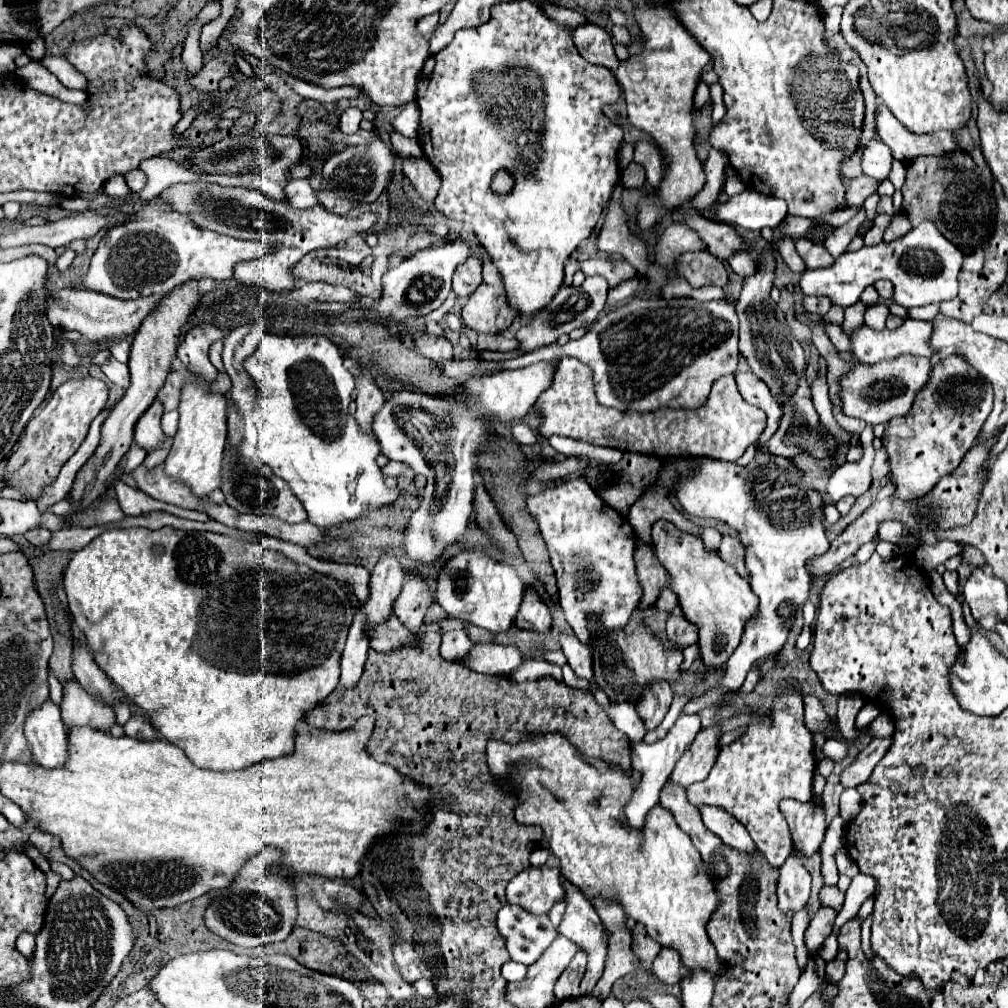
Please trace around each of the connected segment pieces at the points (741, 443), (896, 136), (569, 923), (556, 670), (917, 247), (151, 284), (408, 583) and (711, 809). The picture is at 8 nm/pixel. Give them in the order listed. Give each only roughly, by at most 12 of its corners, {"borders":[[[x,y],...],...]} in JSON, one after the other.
{"borders":[[[561,358],[541,434],[655,458],[735,462],[765,430],[733,376],[697,410],[599,406]],[[887,108],[877,134],[893,158],[939,156],[957,150],[951,132],[917,136]],[[563,880],[567,910],[557,928],[587,952],[581,994],[603,975],[607,942],[593,904]],[[524,661],[511,672],[516,682],[554,676],[565,684],[561,667]],[[933,222],[805,270],[849,308],[877,280],[913,308],[957,296],[963,254]],[[157,196],[107,232],[81,286],[123,300],[229,280],[265,246]],[[405,578],[393,606],[409,630],[419,632],[431,602],[427,580]],[[717,806],[701,808],[703,824],[727,846],[755,856],[743,824]]]}

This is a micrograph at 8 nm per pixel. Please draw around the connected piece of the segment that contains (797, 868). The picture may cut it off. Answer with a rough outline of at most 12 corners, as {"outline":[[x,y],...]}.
{"outline":[[797,852],[779,868],[779,910],[801,910],[811,876]]}

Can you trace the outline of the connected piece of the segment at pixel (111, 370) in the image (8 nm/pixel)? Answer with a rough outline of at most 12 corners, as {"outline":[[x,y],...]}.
{"outline":[[109,358],[101,370],[113,384],[129,388],[129,368]]}

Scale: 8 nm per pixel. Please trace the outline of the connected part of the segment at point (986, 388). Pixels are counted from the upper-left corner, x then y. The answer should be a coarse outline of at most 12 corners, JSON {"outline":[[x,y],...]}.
{"outline":[[953,354],[885,426],[895,498],[951,474],[993,408]]}

